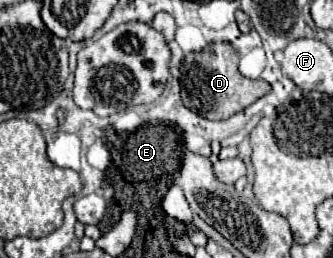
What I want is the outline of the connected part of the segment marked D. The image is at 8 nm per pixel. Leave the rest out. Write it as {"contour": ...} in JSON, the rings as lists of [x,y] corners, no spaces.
{"contour":[[[216,42],[200,52],[184,56],[180,72],[182,72],[180,86],[184,106],[208,120],[230,118],[232,114],[248,108],[252,102],[270,92],[268,82],[250,80],[238,72],[238,52],[228,42]]]}

